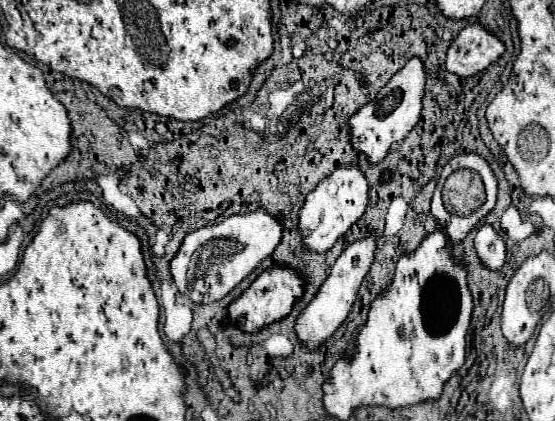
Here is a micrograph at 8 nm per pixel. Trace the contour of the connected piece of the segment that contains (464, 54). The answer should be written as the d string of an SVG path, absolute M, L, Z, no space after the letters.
M471 24L459 32L447 50L445 68L461 78L475 76L505 52L503 42L481 24Z

